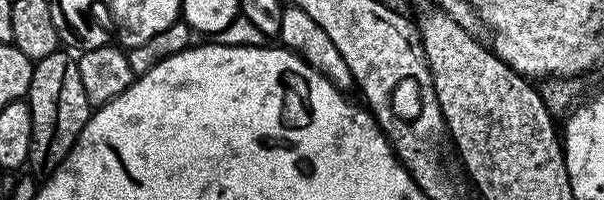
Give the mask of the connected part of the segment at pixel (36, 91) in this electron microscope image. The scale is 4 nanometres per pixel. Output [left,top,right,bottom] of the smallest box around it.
[28,48,92,180]

